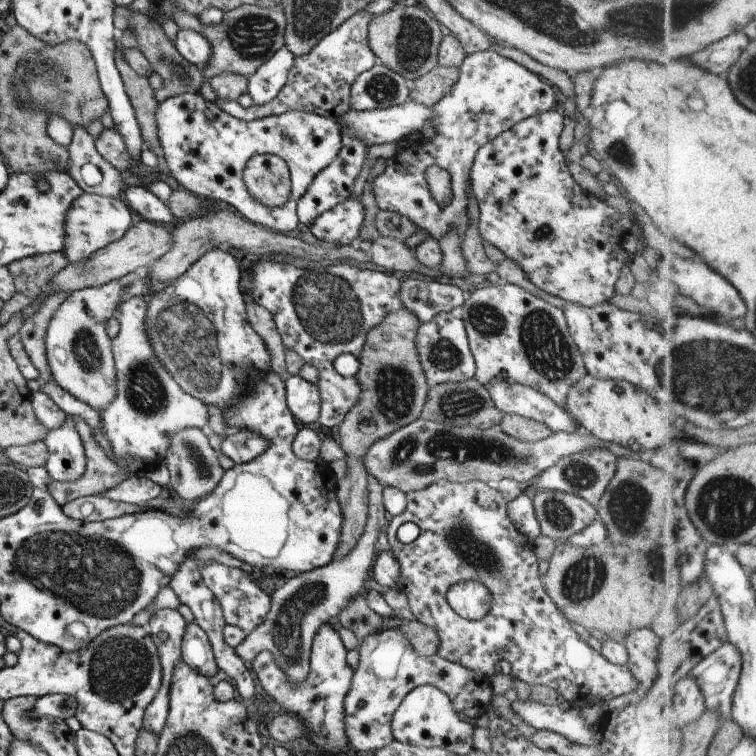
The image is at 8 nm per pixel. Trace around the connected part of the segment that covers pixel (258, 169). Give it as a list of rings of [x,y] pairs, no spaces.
[[[255,154],[242,171],[250,196],[268,208],[281,207],[291,197],[289,166],[277,154]]]

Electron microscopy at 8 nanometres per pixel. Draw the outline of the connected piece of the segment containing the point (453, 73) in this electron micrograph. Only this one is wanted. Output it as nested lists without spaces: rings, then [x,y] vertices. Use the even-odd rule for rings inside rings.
[[[436,65],[428,74],[410,83],[409,96],[414,103],[431,107],[447,95],[459,79],[459,67]]]

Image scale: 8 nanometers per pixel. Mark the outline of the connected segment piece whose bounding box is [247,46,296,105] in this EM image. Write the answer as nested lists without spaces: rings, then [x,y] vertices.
[[[284,46],[249,77],[247,91],[251,94],[254,105],[266,104],[277,97],[286,84],[295,57]]]

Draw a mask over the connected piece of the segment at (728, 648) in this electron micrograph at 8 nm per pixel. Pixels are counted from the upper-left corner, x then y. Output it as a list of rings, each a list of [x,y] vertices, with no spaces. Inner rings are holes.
[[[730,641],[696,665],[689,674],[700,683],[707,698],[707,708],[719,712],[727,720],[733,718],[734,695],[741,681],[743,664],[741,650]]]

